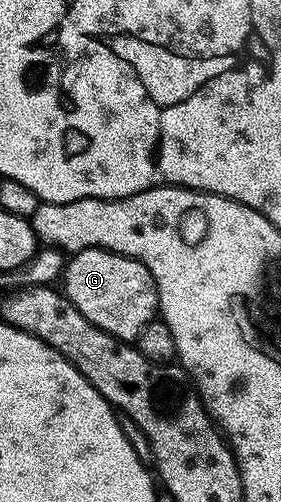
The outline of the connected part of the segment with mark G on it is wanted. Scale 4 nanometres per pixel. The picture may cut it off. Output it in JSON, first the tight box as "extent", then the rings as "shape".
{"extent":[65,248,160,342],"shape":[[[87,248],[84,252],[74,253],[65,264],[65,295],[67,299],[101,330],[113,338],[124,342],[138,341],[140,334],[160,315],[159,288],[155,285],[153,274],[144,264],[128,256],[119,256],[116,252],[107,252],[104,248]]]}

